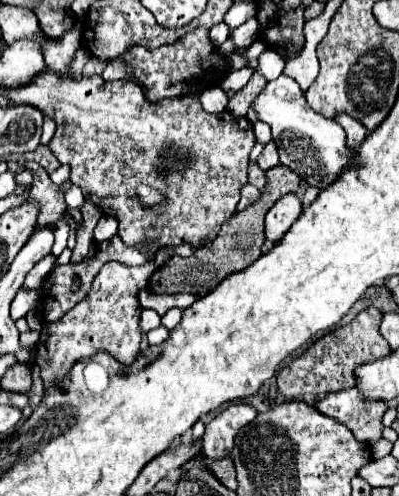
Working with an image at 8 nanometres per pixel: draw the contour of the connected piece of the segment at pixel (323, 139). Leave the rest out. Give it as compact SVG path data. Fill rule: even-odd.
M286 74L278 76L274 82L268 82L264 90L252 100L250 108L258 114L258 120L272 128L272 142L278 146L280 162L310 186L316 186L318 190L328 188L340 176L342 168L352 162L352 152L346 148L342 126L314 112L306 104L302 88Z

